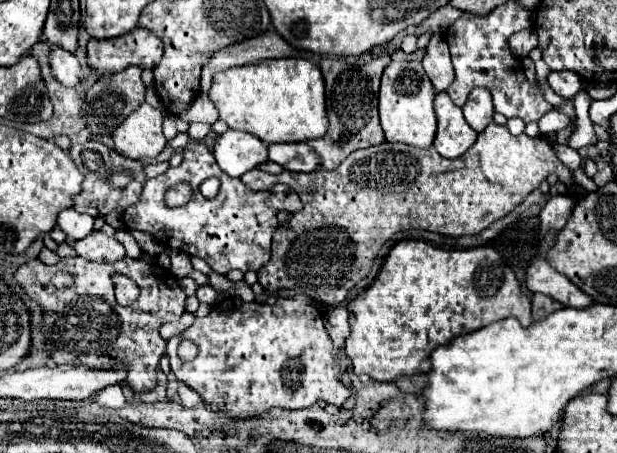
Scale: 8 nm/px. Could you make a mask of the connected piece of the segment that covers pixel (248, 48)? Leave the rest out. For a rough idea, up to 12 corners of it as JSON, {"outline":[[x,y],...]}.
{"outline":[[275,31],[215,51],[203,65],[201,87],[233,65],[295,55]]}

